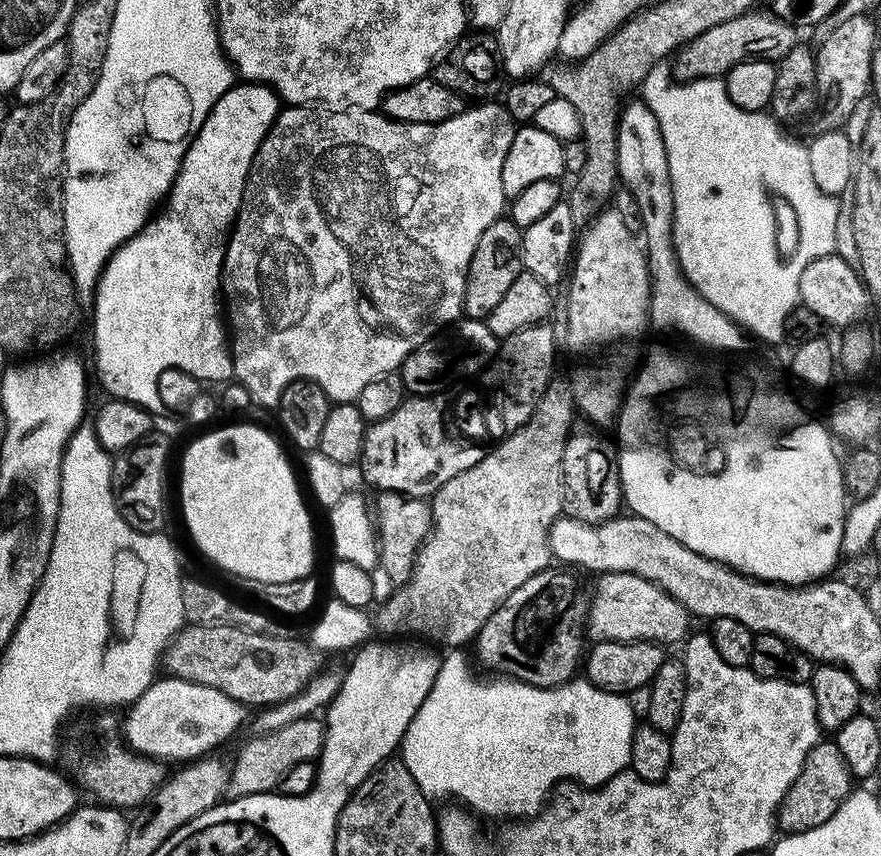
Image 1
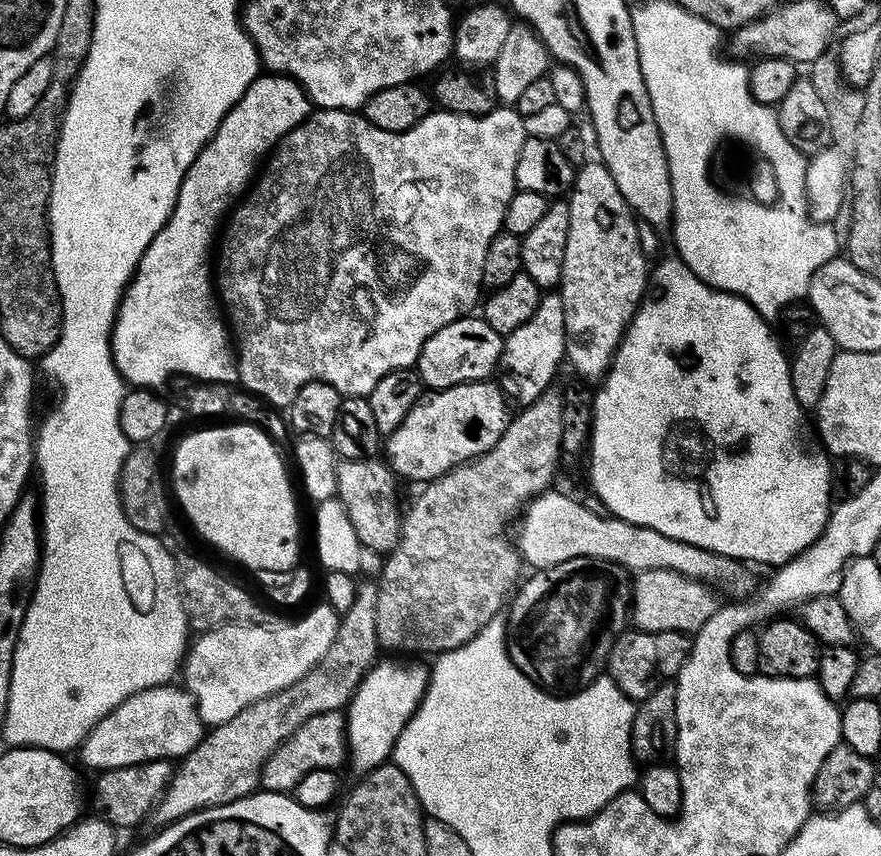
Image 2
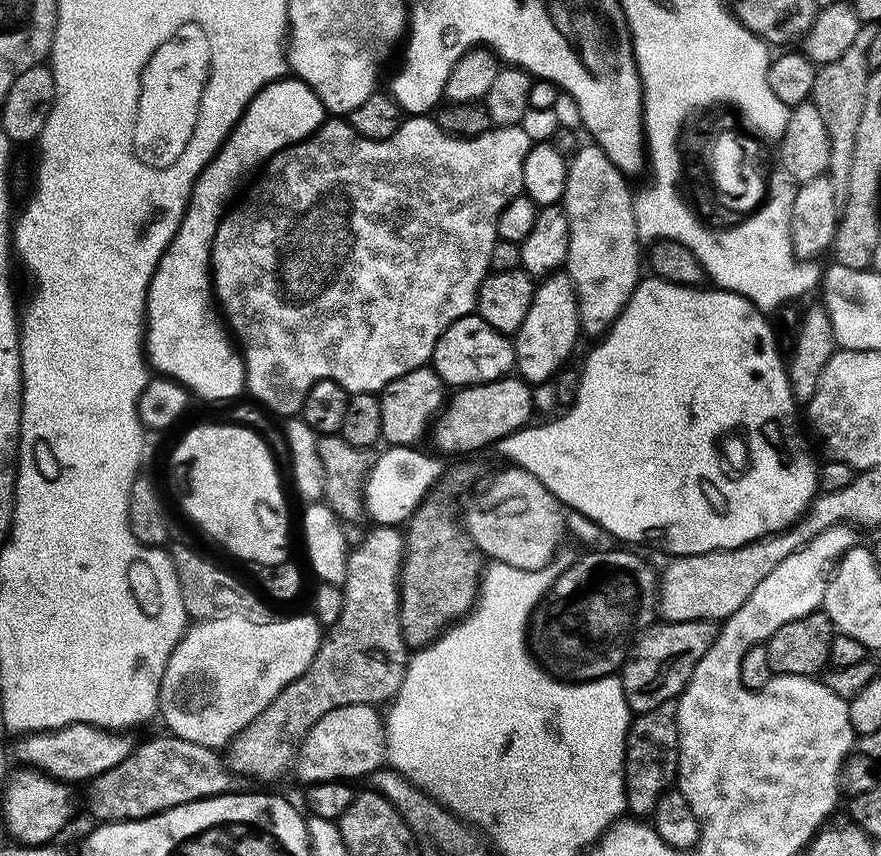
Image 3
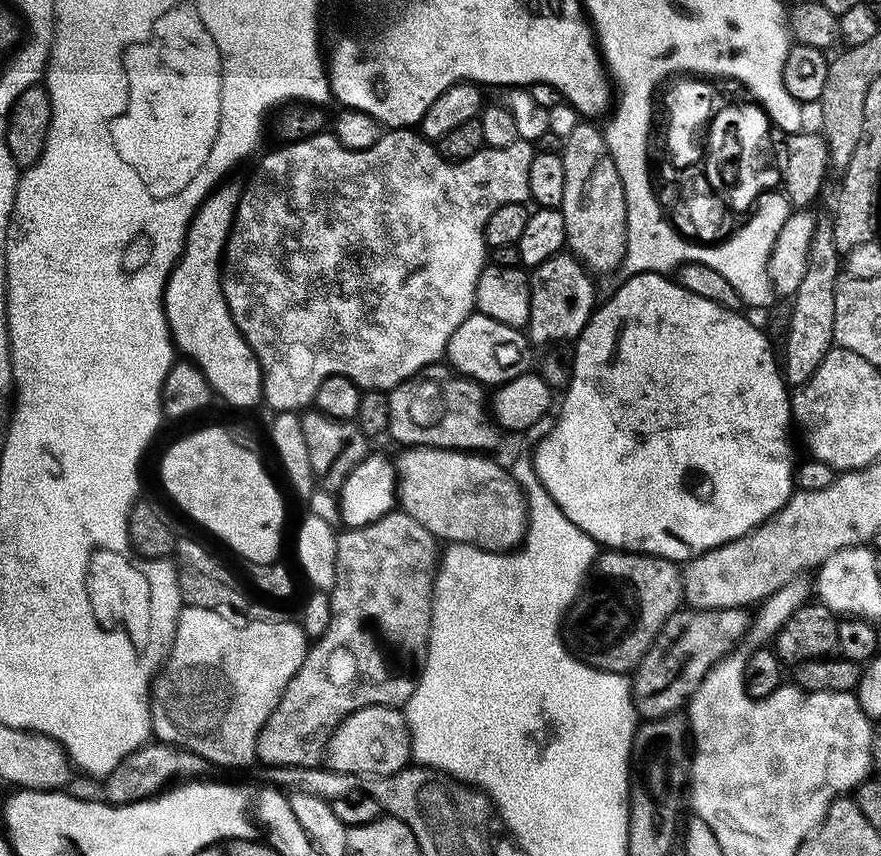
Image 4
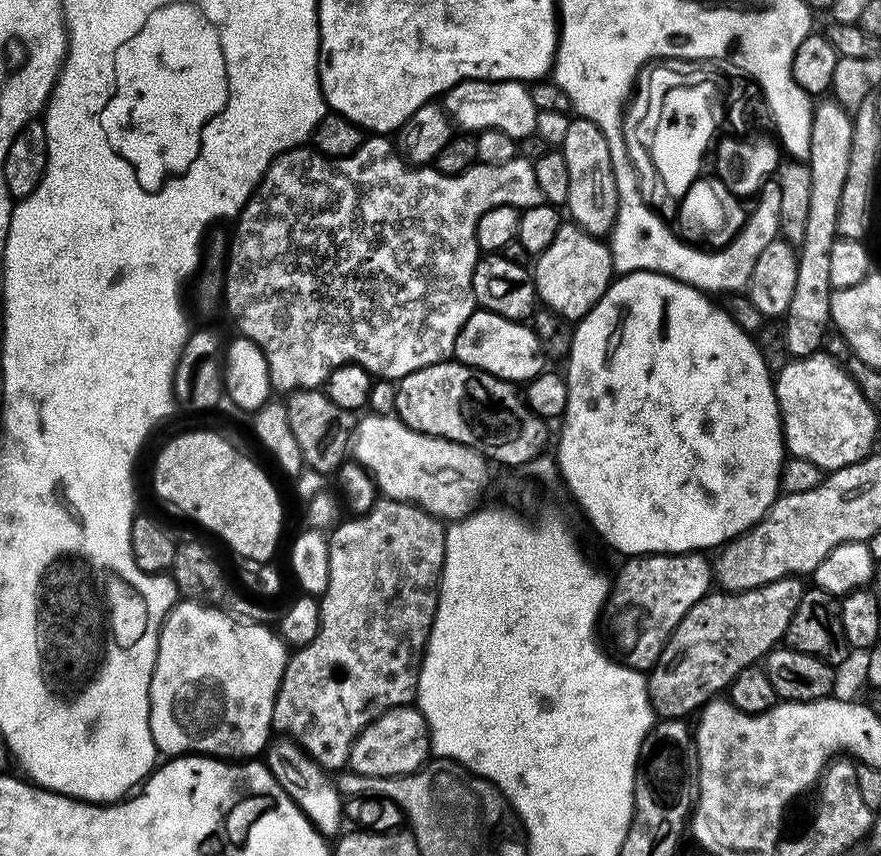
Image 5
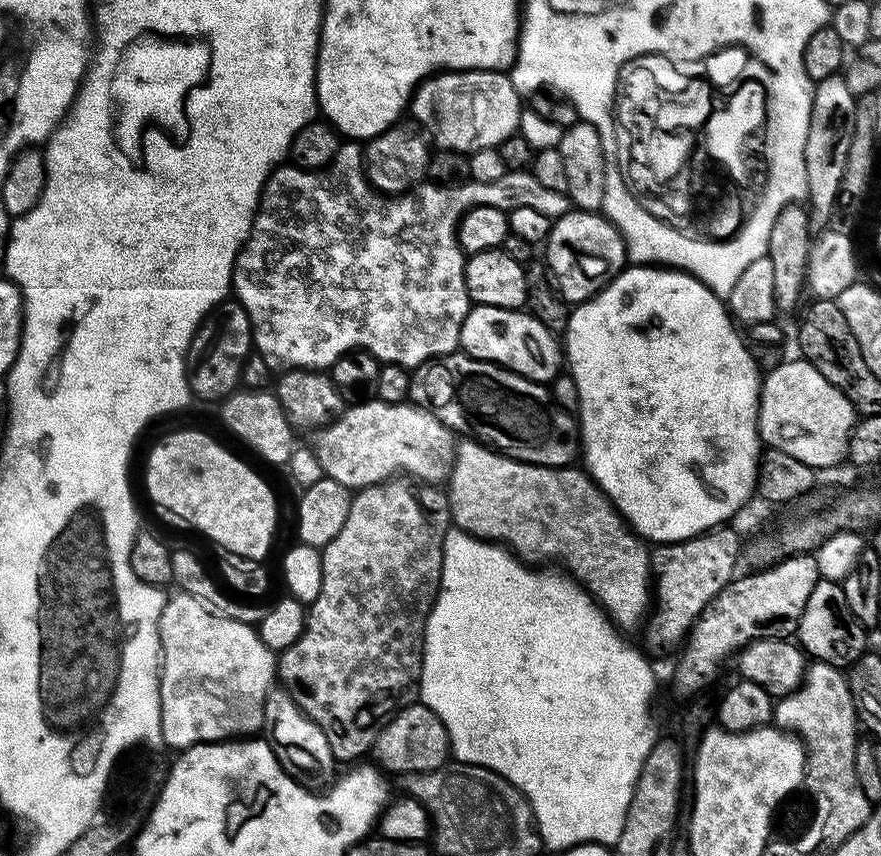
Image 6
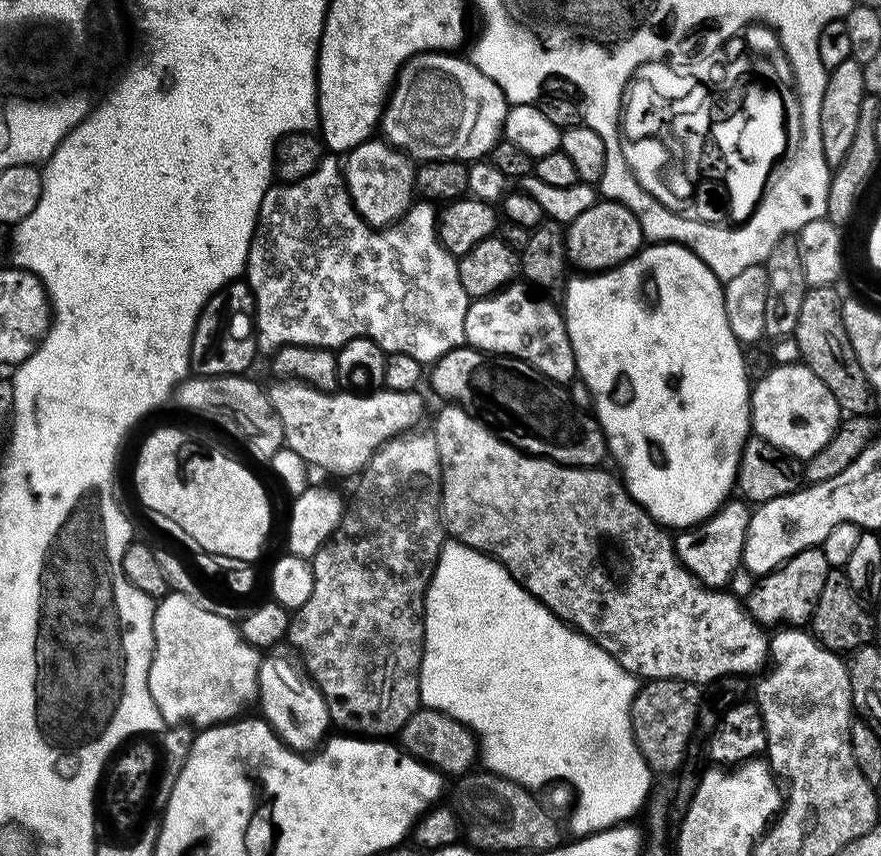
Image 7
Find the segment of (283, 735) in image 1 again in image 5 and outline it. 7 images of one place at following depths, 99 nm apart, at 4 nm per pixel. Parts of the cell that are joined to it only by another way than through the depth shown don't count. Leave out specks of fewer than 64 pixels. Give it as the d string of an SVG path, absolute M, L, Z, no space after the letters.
M416 706L391 708L356 735L348 755L347 767L353 773L366 776L405 776L419 772L429 763L432 739L428 737L428 723Z

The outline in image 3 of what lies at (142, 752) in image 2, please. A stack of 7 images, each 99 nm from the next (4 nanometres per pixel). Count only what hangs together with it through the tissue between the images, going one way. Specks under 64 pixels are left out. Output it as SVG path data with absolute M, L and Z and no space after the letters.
M74 723L51 732L27 733L17 739L19 741L15 746L13 743L12 752L24 762L23 765L37 769L55 780L67 784L85 783L114 768L129 756L134 744L124 736L127 735L89 724Z

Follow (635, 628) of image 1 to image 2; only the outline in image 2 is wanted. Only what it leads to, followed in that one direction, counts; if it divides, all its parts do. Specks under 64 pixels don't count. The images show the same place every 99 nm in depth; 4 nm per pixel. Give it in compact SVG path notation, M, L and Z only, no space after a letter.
M646 570L632 580L630 620L642 632L694 634L715 613L717 593L701 580L691 580L674 570Z

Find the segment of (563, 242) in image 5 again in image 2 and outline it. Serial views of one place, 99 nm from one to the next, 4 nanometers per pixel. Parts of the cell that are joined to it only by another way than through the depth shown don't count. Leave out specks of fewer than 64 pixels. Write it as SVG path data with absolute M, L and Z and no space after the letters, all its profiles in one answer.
M558 294L541 295L538 310L527 322L522 322L514 334L504 337L504 355L502 368L508 371L512 384L516 387L516 396L521 405L533 404L534 401L553 387L552 379L565 363L564 343L566 342L566 314L562 298Z

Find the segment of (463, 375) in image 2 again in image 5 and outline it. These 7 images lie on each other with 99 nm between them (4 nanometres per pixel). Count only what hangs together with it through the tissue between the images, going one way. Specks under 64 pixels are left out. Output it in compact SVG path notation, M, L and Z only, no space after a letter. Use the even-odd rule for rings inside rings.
M477 310L466 318L454 342L452 356L459 364L494 374L503 380L527 382L546 368L546 357L540 348L536 331L527 323L502 318L500 314ZM521 380L521 381L520 381Z

